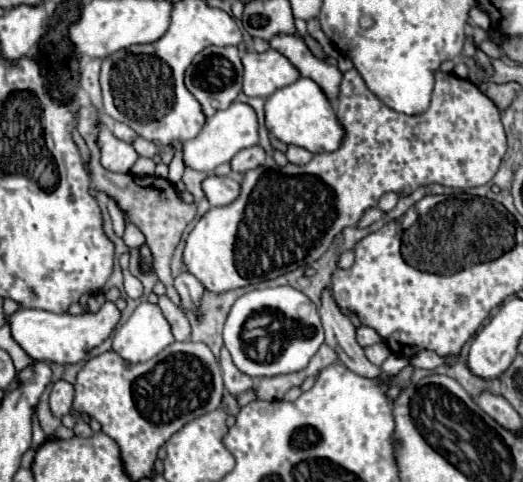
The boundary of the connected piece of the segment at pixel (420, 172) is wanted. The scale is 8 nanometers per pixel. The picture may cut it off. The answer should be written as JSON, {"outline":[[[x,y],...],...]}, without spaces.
{"outline":[[[349,69],[343,73],[339,85],[335,113],[347,131],[337,151],[317,153],[307,165],[287,163],[283,169],[275,165],[271,169],[257,167],[243,173],[239,197],[229,205],[211,207],[193,227],[187,237],[183,261],[187,271],[191,271],[205,289],[225,293],[229,289],[275,279],[303,265],[313,265],[345,227],[355,227],[367,209],[377,207],[383,193],[407,197],[415,189],[431,183],[459,189],[485,185],[497,173],[507,149],[497,105],[469,79],[443,71],[435,73],[429,109],[419,115],[405,115],[389,109],[367,89],[357,69]]]}

